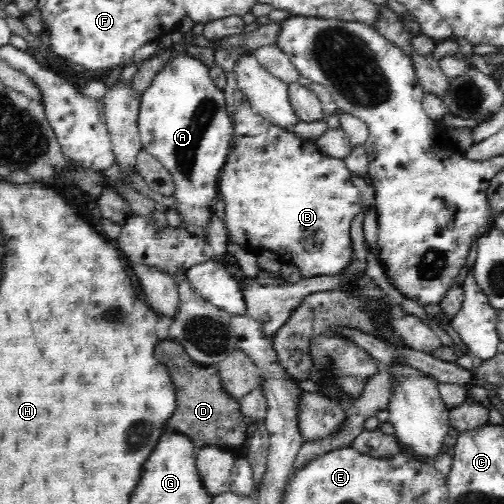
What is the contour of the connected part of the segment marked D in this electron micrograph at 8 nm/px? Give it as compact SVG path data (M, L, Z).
M170 336L159 340L153 353L167 368L176 393L176 409L166 420L166 430L189 436L197 449L206 444L228 446L228 449L243 446L249 425L248 419L239 411L239 402L222 388L217 367L206 366L192 360L186 349L171 340Z

